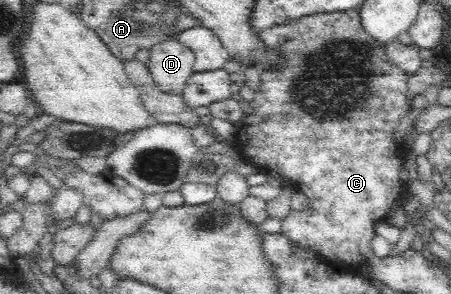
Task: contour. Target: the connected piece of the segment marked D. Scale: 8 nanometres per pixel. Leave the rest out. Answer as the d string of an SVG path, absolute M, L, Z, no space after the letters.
M168 40L150 49L148 70L162 92L181 95L195 73L195 54L177 40Z

